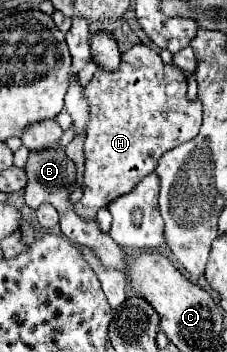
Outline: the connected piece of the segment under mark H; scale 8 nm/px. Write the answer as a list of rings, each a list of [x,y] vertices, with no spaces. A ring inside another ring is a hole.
[[[133,45],[131,49],[127,49],[127,51],[123,53],[123,57],[121,57],[121,67],[119,67],[119,71],[109,73],[109,71],[97,69],[97,73],[93,75],[93,79],[91,79],[89,85],[85,87],[85,97],[89,99],[89,127],[87,127],[87,137],[85,137],[85,171],[83,171],[83,177],[85,177],[85,179],[83,179],[83,195],[81,195],[81,199],[75,203],[75,211],[77,211],[79,215],[93,219],[101,207],[107,207],[113,199],[117,199],[117,197],[129,193],[143,177],[151,175],[151,173],[155,171],[157,161],[159,161],[159,157],[161,157],[163,153],[167,153],[169,149],[175,149],[177,145],[181,145],[181,143],[185,143],[185,141],[191,141],[191,139],[199,133],[199,127],[201,127],[201,103],[199,103],[199,101],[193,101],[193,103],[187,101],[185,93],[187,93],[187,79],[185,79],[185,75],[183,75],[175,65],[163,63],[161,57],[159,57],[151,47],[147,47],[147,45]]]

